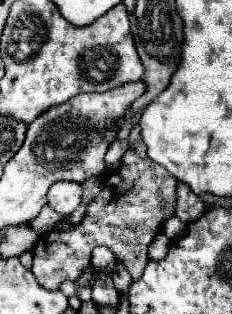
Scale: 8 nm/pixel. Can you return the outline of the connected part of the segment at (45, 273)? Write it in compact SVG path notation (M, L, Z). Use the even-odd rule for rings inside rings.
M140 141L126 151L118 171L104 175L104 185L106 189L88 205L86 215L72 231L50 231L38 239L32 273L42 287L58 289L64 279L76 279L90 265L90 253L96 245L110 247L116 259L126 263L132 279L142 275L148 263L150 241L160 231L162 221L174 215L176 179L158 163L150 161L146 145ZM162 205L166 205L166 211L162 211Z

